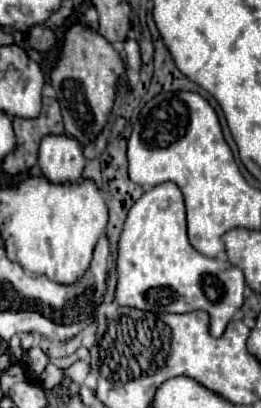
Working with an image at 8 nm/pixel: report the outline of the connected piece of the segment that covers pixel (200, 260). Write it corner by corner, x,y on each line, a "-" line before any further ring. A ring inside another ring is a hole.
160,183
148,189
128,211
124,229
118,241
118,257
116,257
116,293
114,301
122,307
134,307
140,311
152,313
188,313
202,309
210,315
210,335
220,337
226,329
226,323
232,315
242,307
244,301
244,275
238,267
228,261
210,259
198,253
186,237
186,211
184,197
176,183

